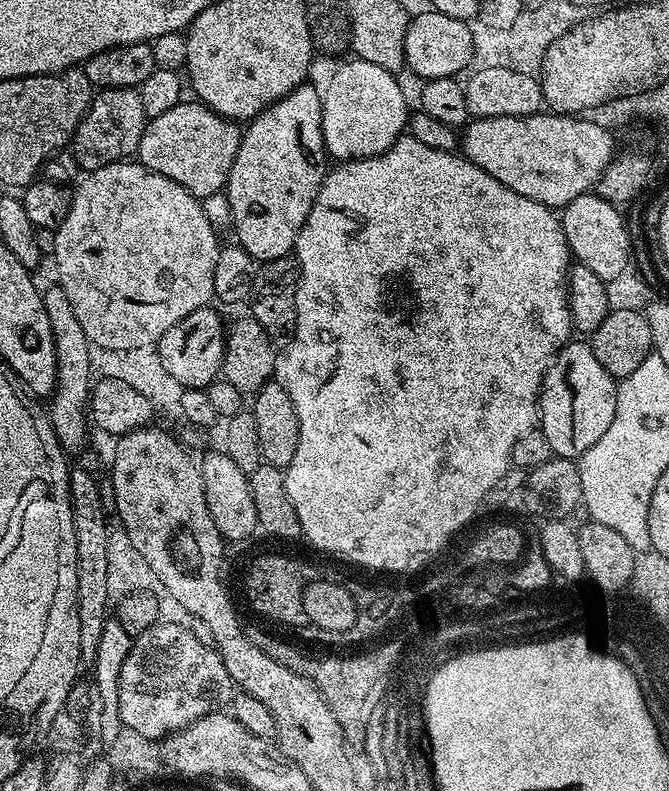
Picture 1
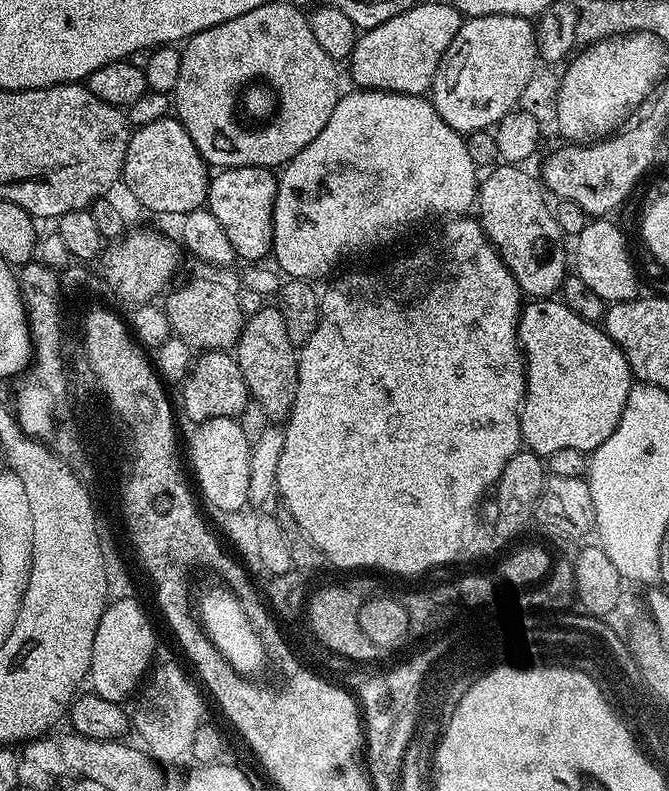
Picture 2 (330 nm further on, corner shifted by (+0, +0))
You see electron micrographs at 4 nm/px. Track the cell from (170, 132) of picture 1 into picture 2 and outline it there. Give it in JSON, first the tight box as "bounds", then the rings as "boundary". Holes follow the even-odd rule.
{"bounds":[122,115,209,218],"boundary":[[[166,115],[158,122],[136,128],[129,135],[122,184],[142,207],[164,216],[182,218],[187,212],[205,207],[209,179],[209,165],[198,154],[198,146],[194,146],[179,119]]]}

